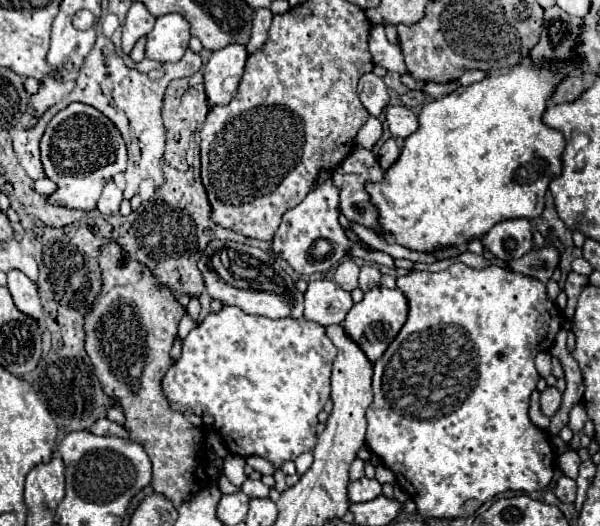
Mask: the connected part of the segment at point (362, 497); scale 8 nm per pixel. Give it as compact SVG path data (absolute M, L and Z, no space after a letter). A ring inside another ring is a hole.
M362 477L358 481L352 481L348 485L348 497L350 503L362 503L362 501L372 501L378 495L382 495L382 485L376 479Z

